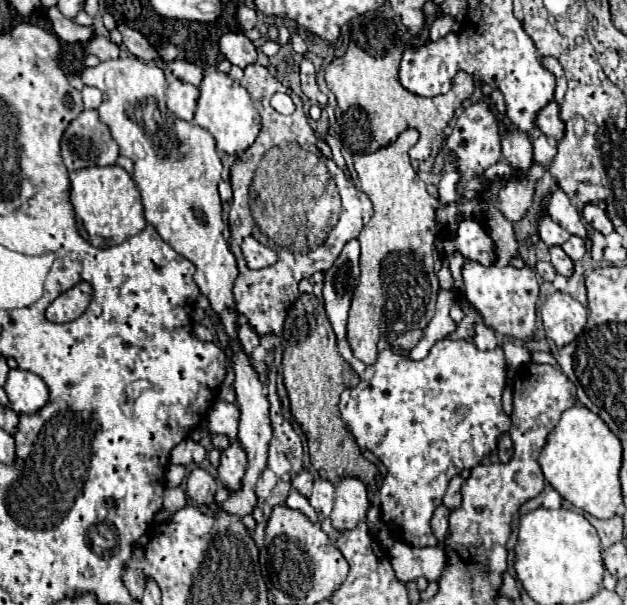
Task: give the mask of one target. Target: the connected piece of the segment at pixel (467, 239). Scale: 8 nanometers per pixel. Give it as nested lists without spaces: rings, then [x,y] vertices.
[[[463,220],[457,228],[455,238],[451,238],[451,234],[445,230],[445,236],[439,238],[435,246],[441,254],[459,250],[465,258],[477,260],[481,264],[493,264],[495,260],[495,244],[479,220]]]

